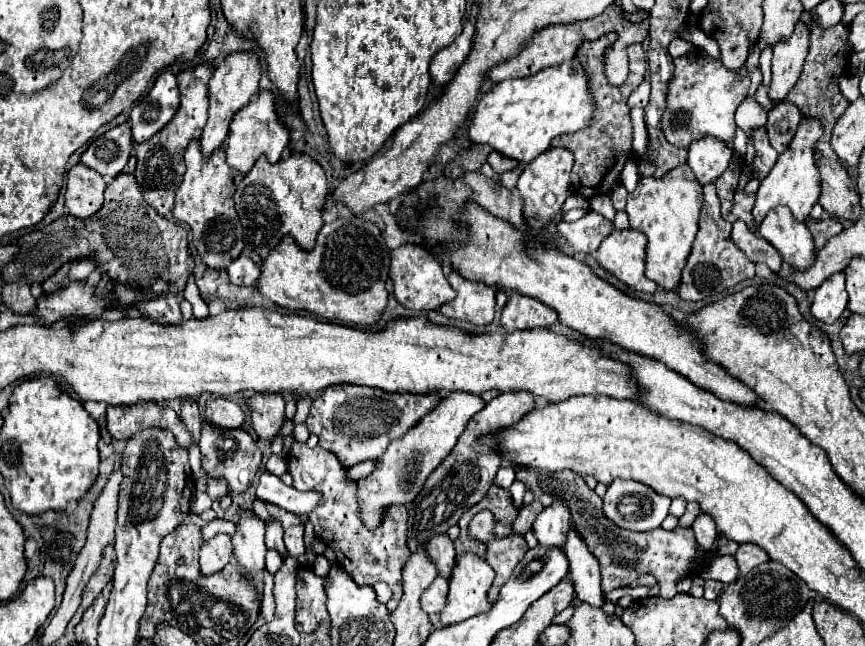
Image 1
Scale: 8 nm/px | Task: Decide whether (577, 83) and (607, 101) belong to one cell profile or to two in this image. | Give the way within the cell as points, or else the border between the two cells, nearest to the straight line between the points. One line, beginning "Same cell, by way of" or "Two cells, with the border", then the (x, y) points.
Two cells, with the border (551, 148), (551, 142), (560, 135), (575, 133), (589, 127), (597, 111), (597, 99), (594, 97), (590, 87), (585, 67), (575, 56)

